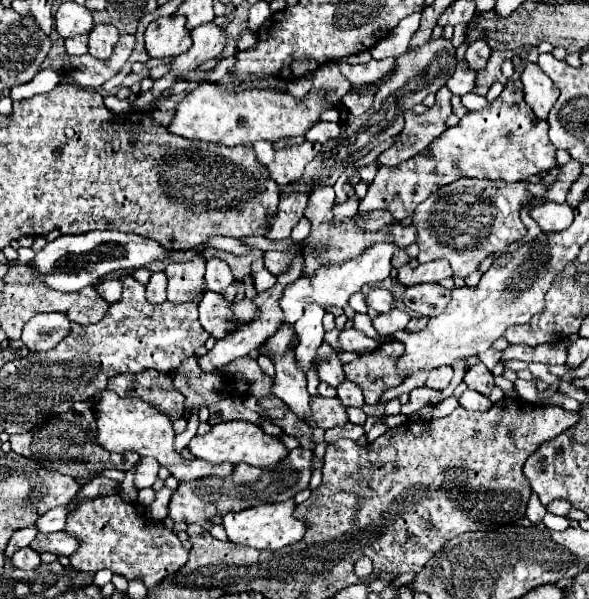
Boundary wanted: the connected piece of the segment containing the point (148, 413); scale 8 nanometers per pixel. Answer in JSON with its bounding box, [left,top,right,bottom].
[92,390,232,480]

